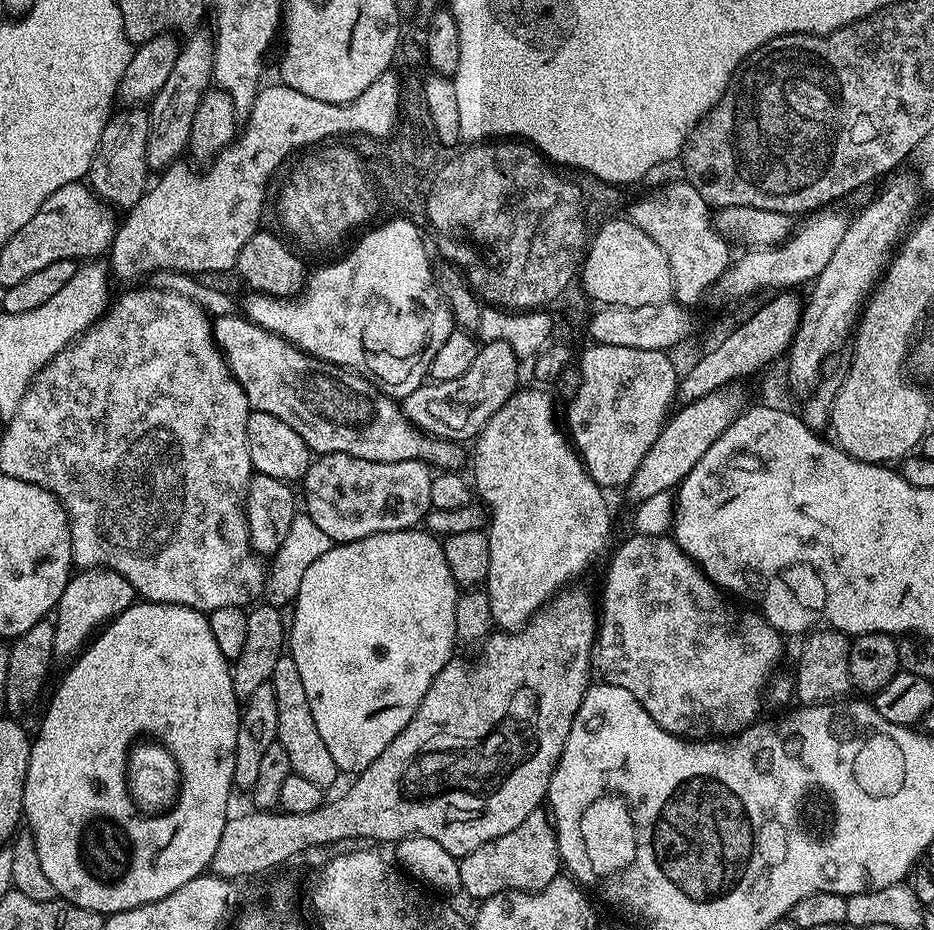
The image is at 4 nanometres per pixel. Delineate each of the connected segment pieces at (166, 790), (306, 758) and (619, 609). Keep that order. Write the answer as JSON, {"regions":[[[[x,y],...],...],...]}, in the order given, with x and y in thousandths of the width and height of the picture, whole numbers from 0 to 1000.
{"regions":[[[[152,789],[135,802],[133,809],[135,828],[128,833],[133,841],[133,860],[141,865],[141,873],[150,882],[180,882],[188,869],[193,869],[193,856],[197,856],[197,826],[188,817],[188,809],[180,804],[176,791]]],[[[306,703],[293,712],[293,725],[290,729],[293,742],[293,752],[298,755],[298,785],[296,794],[310,814],[310,824],[314,831],[330,840],[336,845],[348,849],[362,835],[362,827],[353,806],[349,806],[349,798],[345,798],[345,789],[340,789],[340,781],[336,776],[336,768],[332,768],[332,754],[328,752],[328,742],[323,739],[323,728],[319,726],[319,716],[315,716],[315,708]]],[[[677,574],[677,577],[661,591],[655,598],[655,603],[651,606],[651,620],[647,624],[647,654],[640,658],[640,683],[637,696],[640,698],[640,723],[642,723],[648,732],[657,738],[666,738],[666,742],[675,742],[679,751],[700,772],[709,785],[717,789],[727,791],[738,798],[748,798],[759,794],[778,794],[781,791],[790,791],[792,788],[804,783],[810,777],[814,766],[814,752],[817,754],[820,748],[822,732],[827,730],[831,718],[835,714],[835,704],[839,701],[840,685],[824,669],[814,661],[813,657],[788,658],[784,649],[779,649],[781,642],[756,616],[747,611],[733,594],[725,587],[723,580],[718,575],[710,576],[686,576]]]]}

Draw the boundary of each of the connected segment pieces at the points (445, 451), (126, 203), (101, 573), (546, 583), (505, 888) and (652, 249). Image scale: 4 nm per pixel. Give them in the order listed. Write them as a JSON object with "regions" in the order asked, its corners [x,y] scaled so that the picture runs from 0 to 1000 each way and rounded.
{"regions":[[[[260,338],[230,341],[227,344],[227,361],[240,380],[240,387],[248,399],[248,405],[259,415],[267,440],[302,449],[306,458],[323,467],[328,480],[335,487],[365,486],[376,488],[379,492],[392,492],[396,497],[452,495],[467,505],[484,505],[489,502],[488,498],[493,495],[491,476],[471,473],[468,469],[451,465],[433,448],[431,438],[421,427],[408,422],[397,408],[391,406],[387,401],[377,400],[374,396],[363,396],[360,391],[351,391],[348,387],[333,383],[331,378],[315,373],[298,359],[269,348]]],[[[137,114],[128,119],[116,126],[105,157],[99,165],[99,176],[94,180],[92,194],[112,219],[124,226],[136,226],[146,220],[148,213],[152,213],[160,197],[156,153],[161,144],[161,131],[158,120],[153,115]]],[[[120,611],[82,614],[74,623],[71,634],[66,634],[66,643],[58,655],[58,706],[80,706],[100,687],[104,677],[130,662],[146,644],[146,635],[139,626],[135,626],[135,622]]],[[[558,416],[548,423],[546,429],[527,446],[525,454],[520,454],[520,458],[514,468],[509,470],[510,483],[505,486],[506,513],[504,512],[504,515],[507,517],[507,529],[516,539],[521,554],[525,556],[520,563],[520,575],[525,587],[525,613],[520,625],[520,635],[530,674],[541,680],[554,680],[556,675],[560,675],[596,637],[605,630],[611,629],[616,625],[612,624],[616,619],[623,618],[646,596],[647,588],[651,585],[651,575],[655,572],[655,551],[651,547],[650,535],[647,534],[650,533],[648,526],[638,520],[636,514],[632,514],[632,510],[625,504],[625,499],[621,496],[620,488],[612,480],[607,463],[602,459],[601,453],[600,456],[595,453],[595,439],[591,435],[591,432],[593,433],[592,427],[590,425],[587,427],[582,423],[586,420],[581,416],[573,416]]],[[[576,871],[567,875],[567,880],[559,884],[559,888],[546,892],[546,897],[537,897],[537,901],[529,901],[520,905],[520,910],[512,910],[512,914],[496,920],[493,925],[493,954],[496,962],[506,963],[506,969],[513,970],[534,959],[575,959],[593,948],[593,944],[601,941],[601,938],[595,892],[591,889],[588,874]]],[[[651,234],[642,246],[637,246],[628,266],[633,274],[627,295],[619,300],[628,319],[643,323],[647,329],[696,329],[713,327],[721,322],[719,291],[713,273],[704,260],[696,257],[691,249],[683,247],[676,235]]]]}

